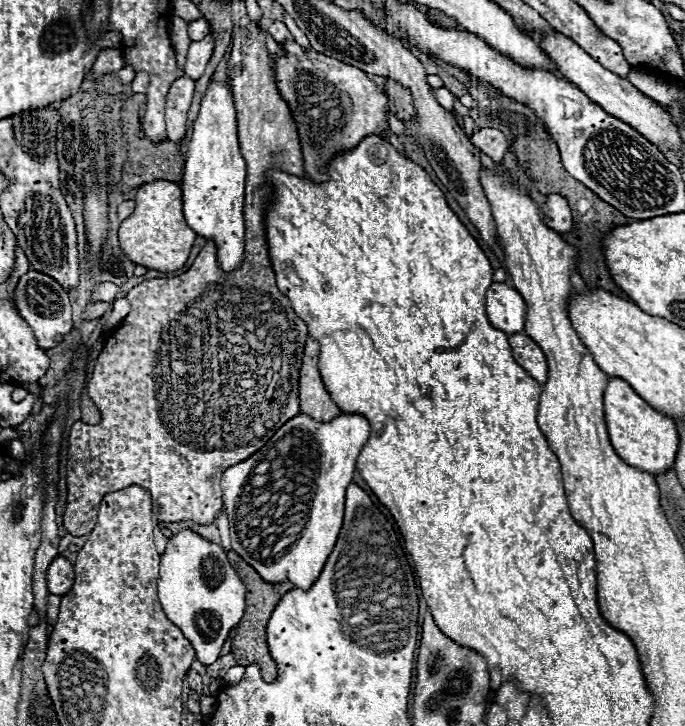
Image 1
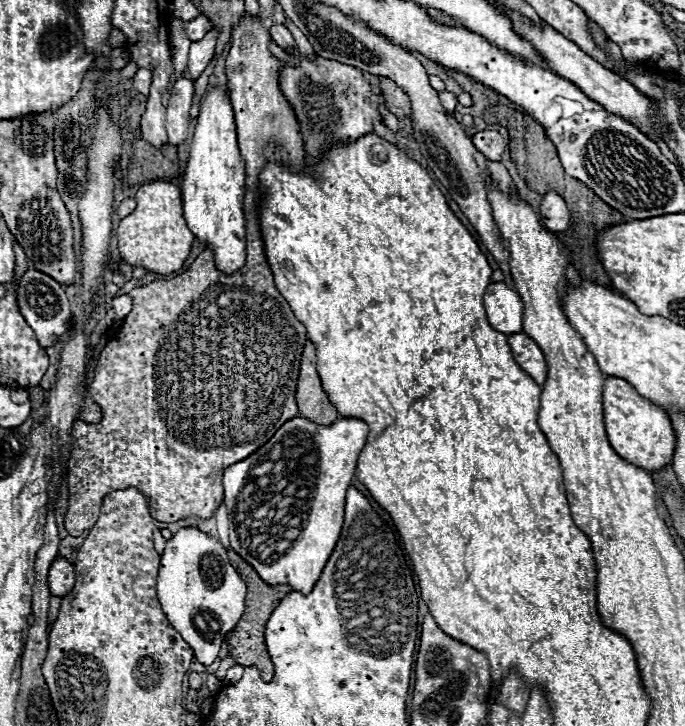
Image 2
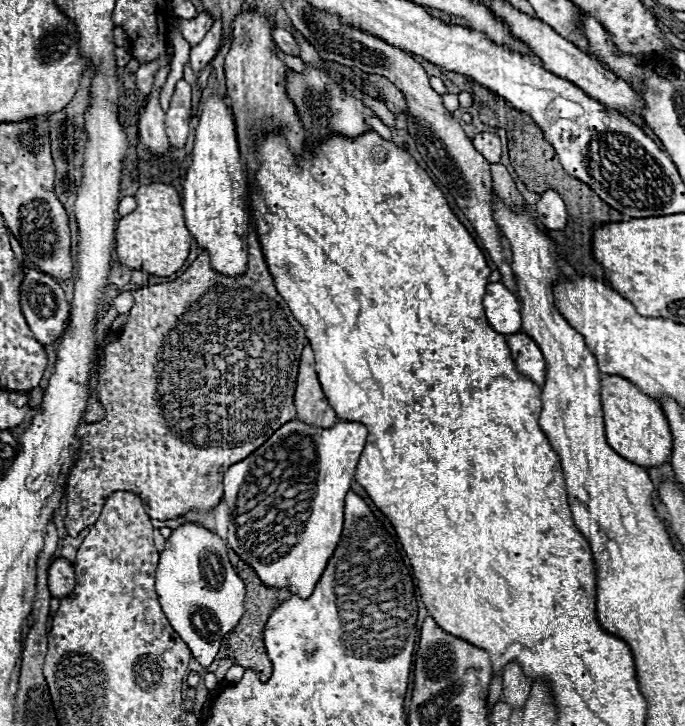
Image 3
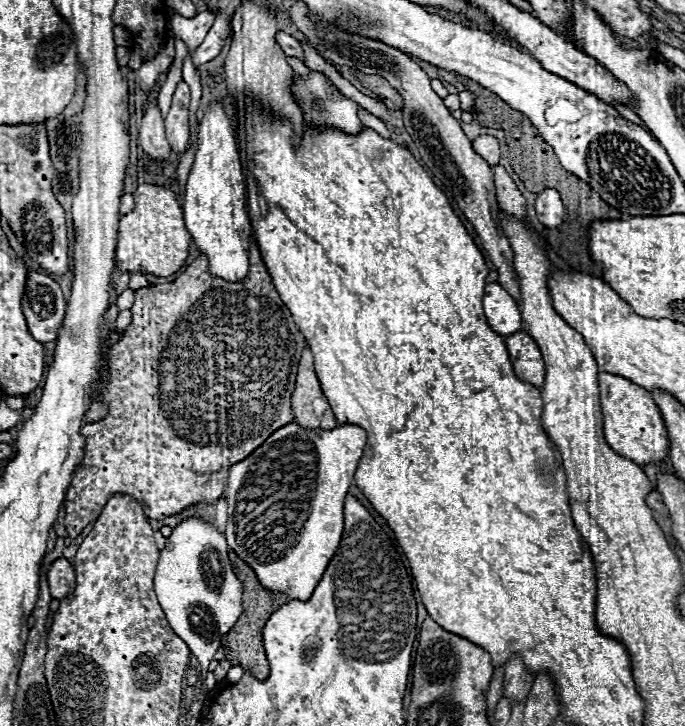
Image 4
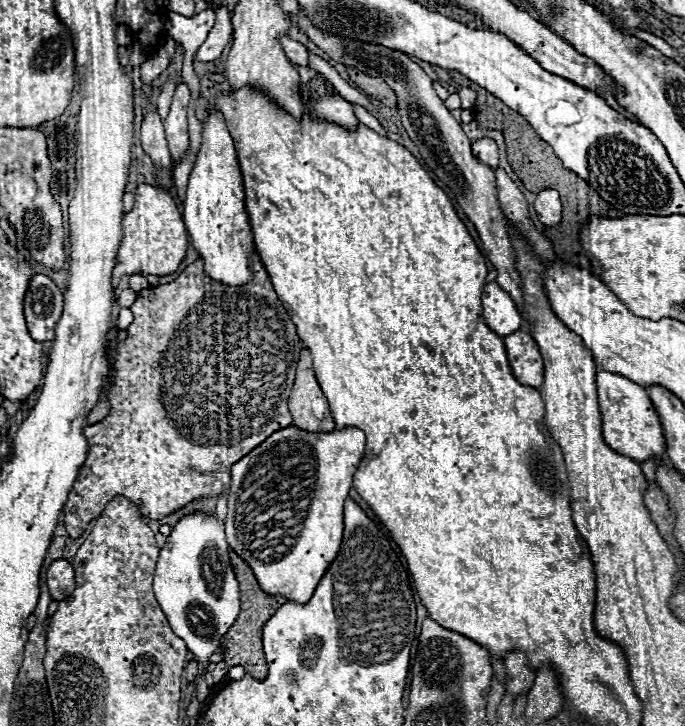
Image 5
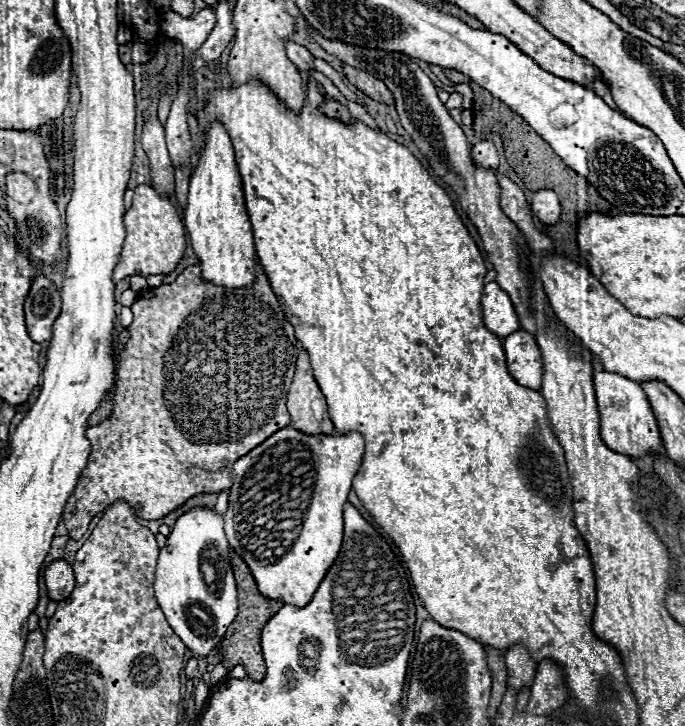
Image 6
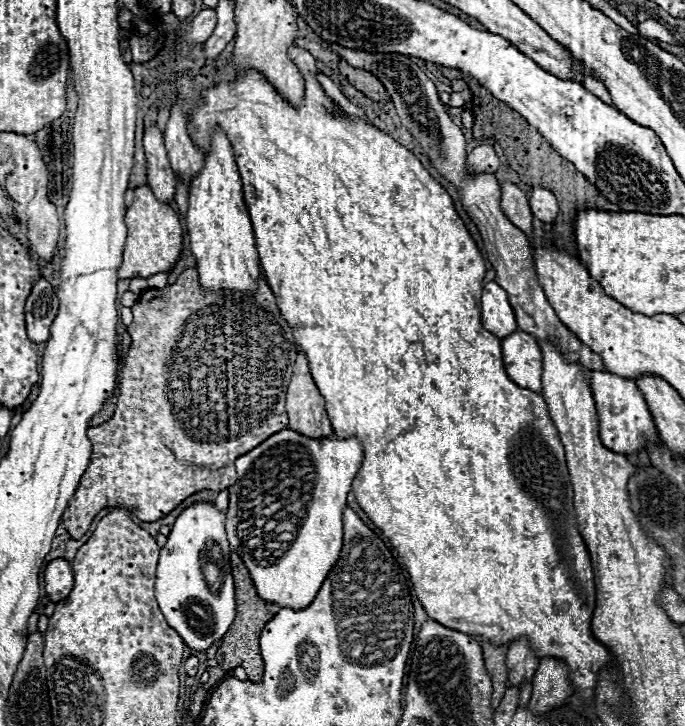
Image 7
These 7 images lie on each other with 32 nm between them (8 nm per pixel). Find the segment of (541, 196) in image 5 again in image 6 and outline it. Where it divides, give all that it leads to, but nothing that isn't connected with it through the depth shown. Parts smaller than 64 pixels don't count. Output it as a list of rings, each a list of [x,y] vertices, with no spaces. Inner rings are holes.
[[[536,190],[532,198],[532,212],[544,222],[544,224],[556,224],[560,218],[560,204],[558,196],[552,190]]]

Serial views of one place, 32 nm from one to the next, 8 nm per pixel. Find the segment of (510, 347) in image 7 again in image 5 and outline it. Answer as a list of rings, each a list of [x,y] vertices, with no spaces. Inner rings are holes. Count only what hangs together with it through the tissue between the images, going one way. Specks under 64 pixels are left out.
[[[514,332],[504,338],[506,352],[508,352],[508,364],[512,374],[520,384],[540,388],[544,366],[542,356],[538,352],[538,344],[534,342],[530,332]]]

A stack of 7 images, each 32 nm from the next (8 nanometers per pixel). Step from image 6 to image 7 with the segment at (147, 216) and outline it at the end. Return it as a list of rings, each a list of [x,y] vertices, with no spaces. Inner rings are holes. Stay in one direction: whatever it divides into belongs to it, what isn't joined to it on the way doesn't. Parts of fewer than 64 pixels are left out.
[[[148,186],[136,188],[134,204],[126,212],[128,238],[124,246],[124,262],[118,268],[118,278],[150,278],[158,272],[168,272],[182,250],[182,224],[172,206],[156,200]]]

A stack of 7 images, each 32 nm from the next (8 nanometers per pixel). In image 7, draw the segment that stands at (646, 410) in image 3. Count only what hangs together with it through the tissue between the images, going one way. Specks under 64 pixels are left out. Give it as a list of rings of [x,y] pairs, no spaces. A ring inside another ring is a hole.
[[[598,370],[586,372],[586,380],[598,410],[600,440],[606,448],[620,454],[636,454],[638,450],[644,450],[648,442],[658,442],[658,432],[648,412],[648,406],[644,402],[644,396],[632,380],[608,372],[598,372]]]

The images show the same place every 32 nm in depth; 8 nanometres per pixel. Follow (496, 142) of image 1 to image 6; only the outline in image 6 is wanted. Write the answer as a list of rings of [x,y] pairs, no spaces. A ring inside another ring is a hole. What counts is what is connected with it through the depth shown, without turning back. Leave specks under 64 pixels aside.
[[[478,142],[472,152],[470,152],[472,162],[476,162],[476,166],[484,166],[486,170],[496,170],[498,168],[498,154],[492,142]]]

